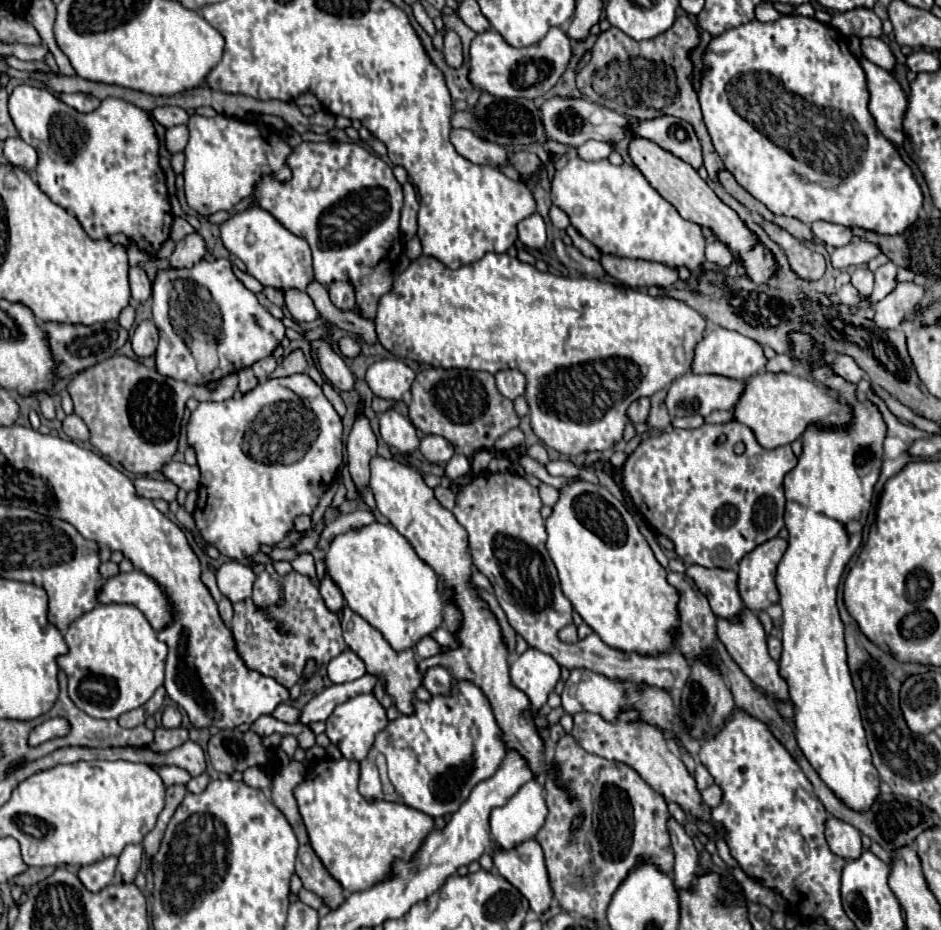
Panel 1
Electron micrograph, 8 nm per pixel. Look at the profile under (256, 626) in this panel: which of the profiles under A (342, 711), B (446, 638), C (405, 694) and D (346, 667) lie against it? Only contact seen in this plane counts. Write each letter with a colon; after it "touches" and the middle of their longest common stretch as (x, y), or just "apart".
A: apart
B: apart
C: touches (341, 630)
D: touches (336, 655)

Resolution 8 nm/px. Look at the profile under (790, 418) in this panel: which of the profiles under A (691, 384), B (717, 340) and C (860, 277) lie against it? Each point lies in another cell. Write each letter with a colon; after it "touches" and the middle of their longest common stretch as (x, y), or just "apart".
A: touches (739, 396)
B: touches (753, 374)
C: apart

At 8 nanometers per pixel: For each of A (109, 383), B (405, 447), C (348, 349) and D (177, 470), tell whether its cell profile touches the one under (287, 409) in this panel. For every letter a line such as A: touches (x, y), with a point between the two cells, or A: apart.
A: touches (216, 400)
B: apart
C: apart
D: touches (200, 476)

